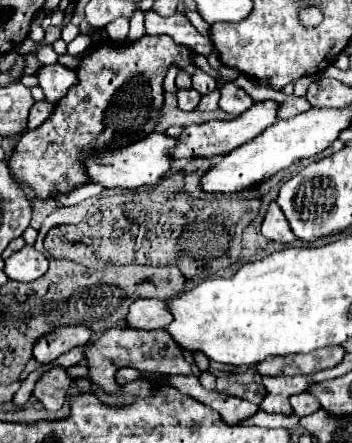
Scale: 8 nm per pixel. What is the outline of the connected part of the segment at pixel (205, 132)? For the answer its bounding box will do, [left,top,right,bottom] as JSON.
[171,101,279,159]

